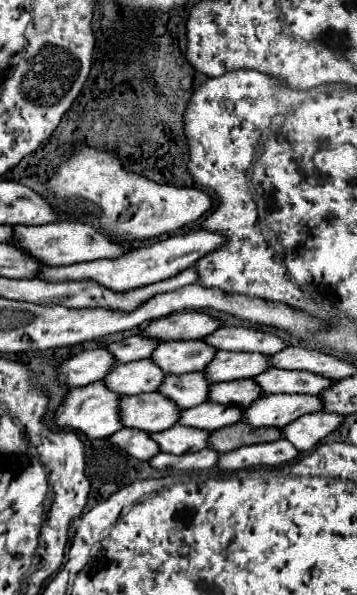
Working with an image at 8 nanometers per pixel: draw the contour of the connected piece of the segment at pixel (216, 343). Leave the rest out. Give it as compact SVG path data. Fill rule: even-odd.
M221 326L219 332L213 332L203 340L217 350L231 350L231 352L277 354L279 350L287 348L287 342L283 342L277 334L247 326Z

